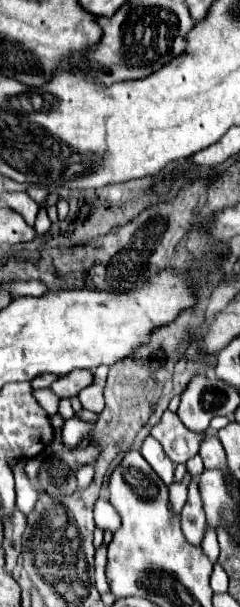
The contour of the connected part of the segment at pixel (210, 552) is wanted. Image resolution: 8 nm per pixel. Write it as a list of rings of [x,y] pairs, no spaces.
[[[206,525],[206,531],[204,531],[204,539],[202,539],[202,551],[206,553],[206,557],[216,563],[218,559],[218,539],[216,539],[216,529],[210,529],[210,525]]]

